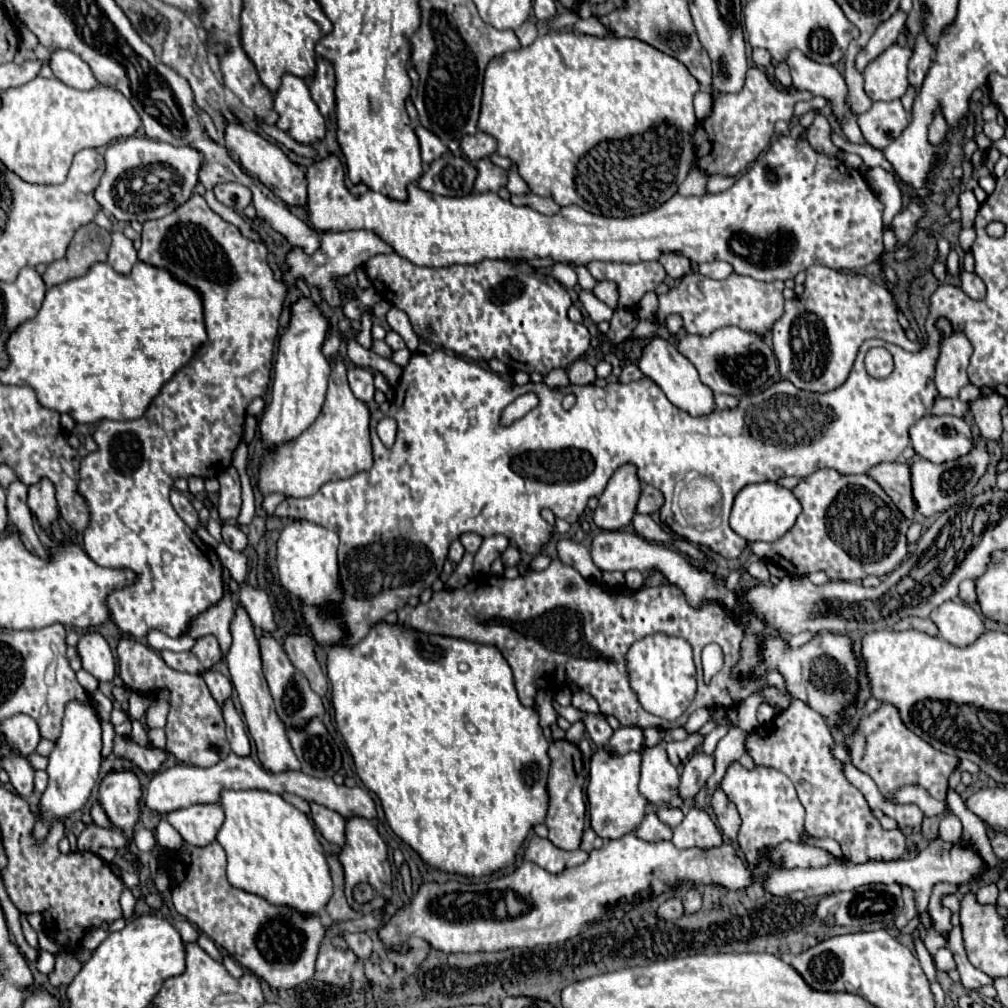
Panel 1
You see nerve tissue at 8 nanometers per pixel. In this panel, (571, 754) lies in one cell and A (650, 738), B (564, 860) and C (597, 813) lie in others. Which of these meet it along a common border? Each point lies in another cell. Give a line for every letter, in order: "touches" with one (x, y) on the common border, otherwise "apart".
A: apart
B: touches (561, 848)
C: touches (585, 798)

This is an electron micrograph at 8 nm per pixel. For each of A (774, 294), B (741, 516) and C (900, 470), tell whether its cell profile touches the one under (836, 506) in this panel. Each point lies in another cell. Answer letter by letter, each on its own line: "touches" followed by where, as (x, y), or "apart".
A: apart
B: touches (790, 527)
C: touches (887, 494)

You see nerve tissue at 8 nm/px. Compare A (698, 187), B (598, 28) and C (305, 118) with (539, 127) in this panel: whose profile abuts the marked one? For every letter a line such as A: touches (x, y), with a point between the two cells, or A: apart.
A: touches (682, 181)
B: touches (590, 34)
C: apart

